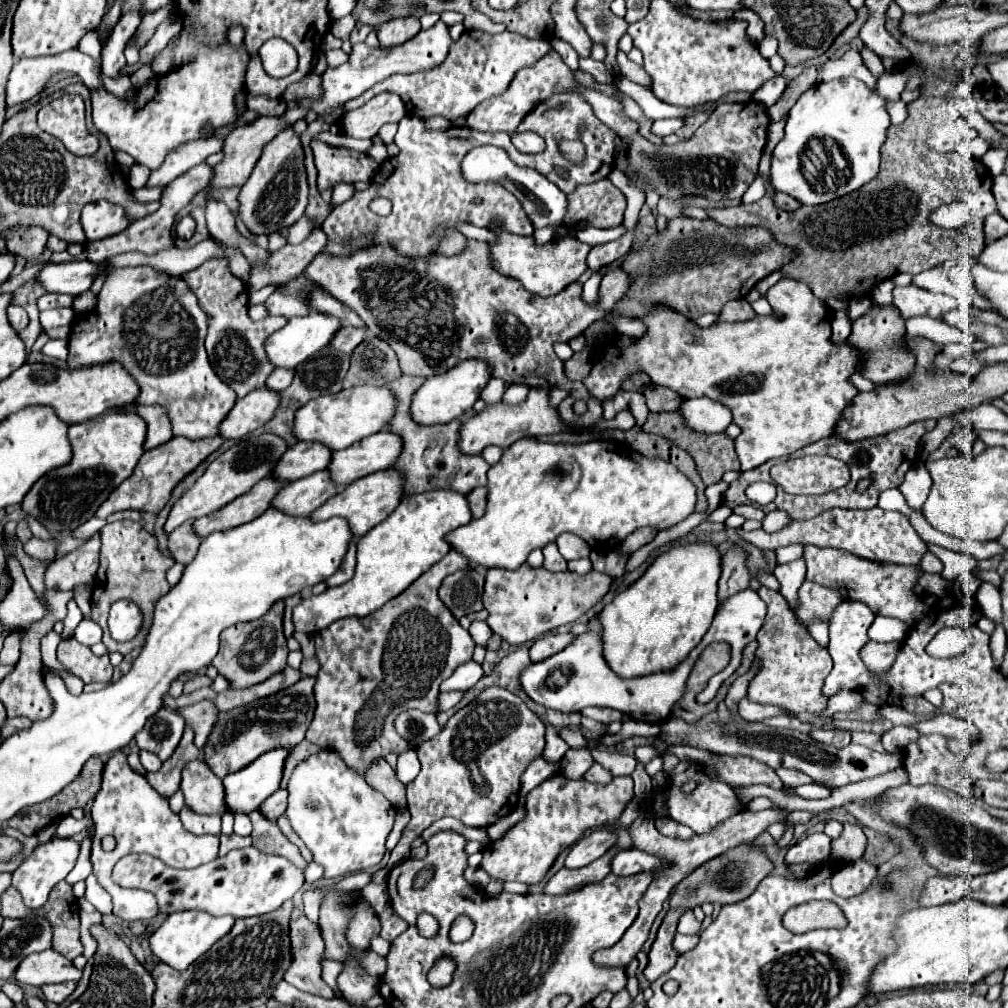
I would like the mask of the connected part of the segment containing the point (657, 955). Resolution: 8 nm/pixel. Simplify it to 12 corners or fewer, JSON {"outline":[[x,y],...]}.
{"outline":[[753,842],[695,868],[669,896],[645,978],[673,968],[683,912],[745,900],[773,862]]}

